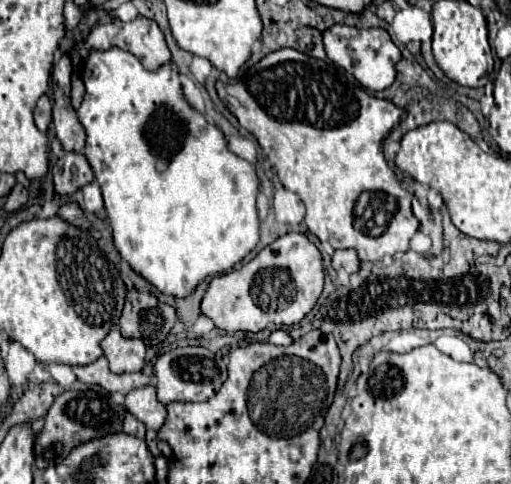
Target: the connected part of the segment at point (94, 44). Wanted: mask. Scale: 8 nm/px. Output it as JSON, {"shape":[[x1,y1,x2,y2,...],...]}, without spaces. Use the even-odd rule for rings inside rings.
{"shape":[[114,18,110,22,98,24,98,26,94,26,90,30,86,40,74,44,72,56,78,56,76,62,80,62,80,60,86,60,92,50,110,50,114,46,118,46,120,50,132,52,144,64,144,68,148,68,148,70,158,70,160,66,170,62,170,50,168,50,166,42,164,42,164,34,160,32,158,24,154,20,148,20,148,18,136,18,132,22,122,22,120,18]]}

